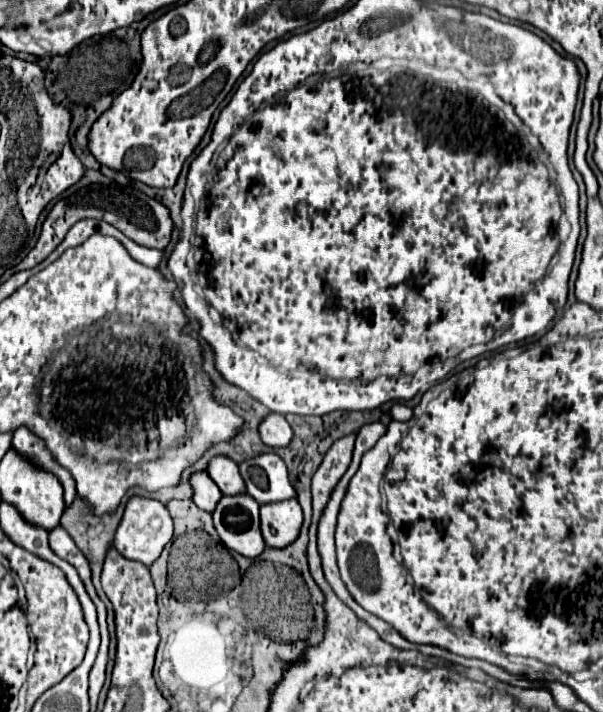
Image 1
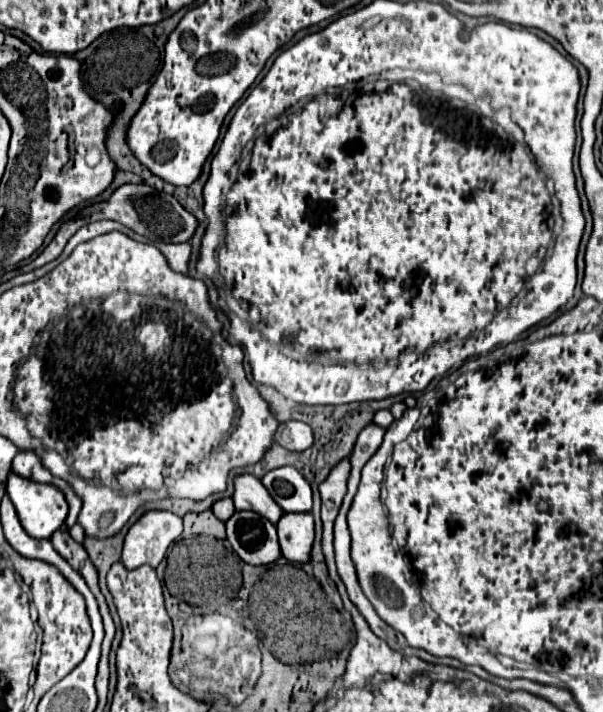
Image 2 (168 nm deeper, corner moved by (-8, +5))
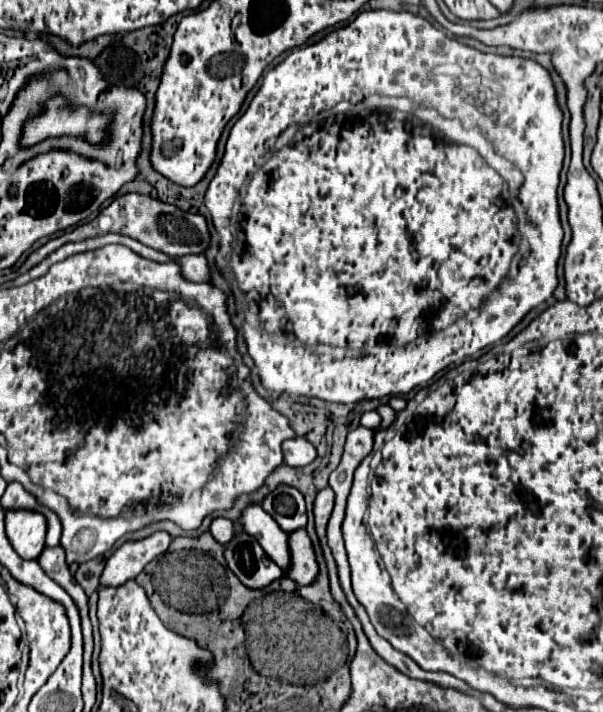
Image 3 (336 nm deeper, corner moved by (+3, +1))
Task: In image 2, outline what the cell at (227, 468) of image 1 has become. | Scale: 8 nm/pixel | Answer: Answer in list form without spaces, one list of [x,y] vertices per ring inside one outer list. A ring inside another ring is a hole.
[[[241,473],[235,477],[233,481],[235,491],[233,491],[233,503],[235,509],[243,511],[257,511],[259,515],[267,517],[271,523],[277,523],[281,517],[281,507],[273,501],[273,497],[269,497],[267,489],[263,487],[263,483],[251,475],[251,473]]]

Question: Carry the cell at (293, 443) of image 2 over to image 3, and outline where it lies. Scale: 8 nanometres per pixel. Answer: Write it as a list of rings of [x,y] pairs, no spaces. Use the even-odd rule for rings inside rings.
[[[302,437],[284,441],[282,451],[284,451],[286,465],[290,465],[290,467],[306,467],[306,465],[310,465],[310,463],[316,459],[316,449],[314,449],[314,445],[308,443],[308,441],[302,439]]]

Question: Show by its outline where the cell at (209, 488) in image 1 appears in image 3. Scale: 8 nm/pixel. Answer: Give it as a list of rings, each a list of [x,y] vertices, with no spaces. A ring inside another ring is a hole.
[[[218,517],[218,519],[214,519],[212,525],[210,525],[210,533],[212,533],[212,537],[214,537],[220,545],[226,545],[226,543],[234,537],[234,525],[232,525],[230,519]]]

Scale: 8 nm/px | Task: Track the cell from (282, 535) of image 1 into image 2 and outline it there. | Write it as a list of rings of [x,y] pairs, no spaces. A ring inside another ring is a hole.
[[[283,513],[277,523],[279,545],[283,557],[293,563],[309,561],[313,545],[313,515],[311,513]]]

